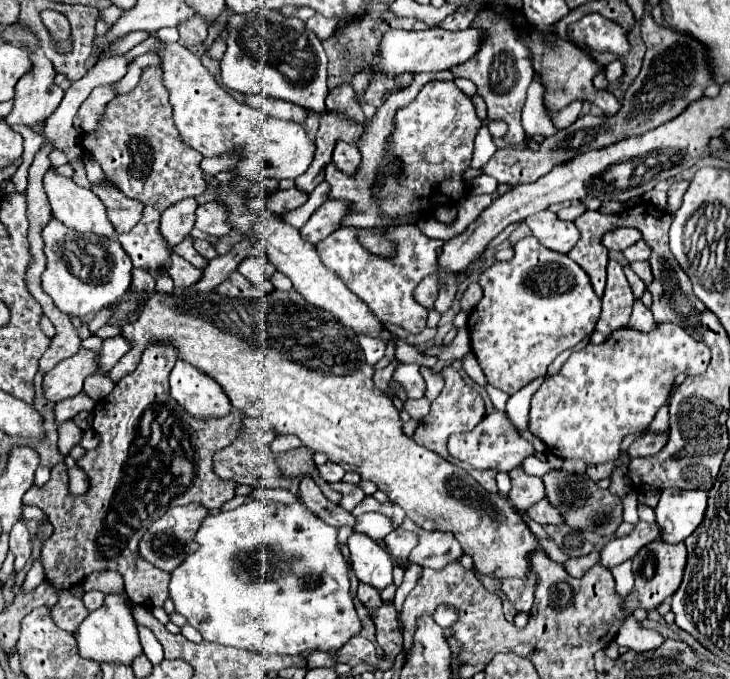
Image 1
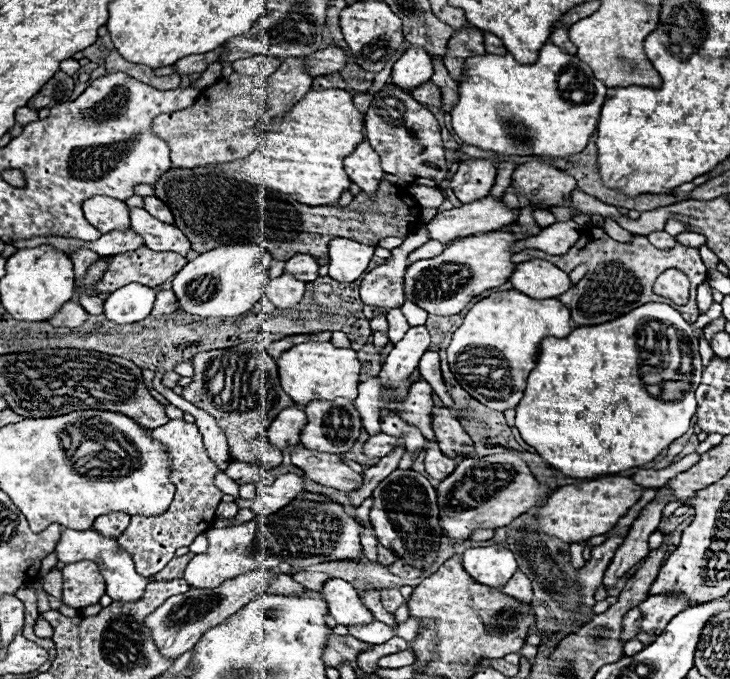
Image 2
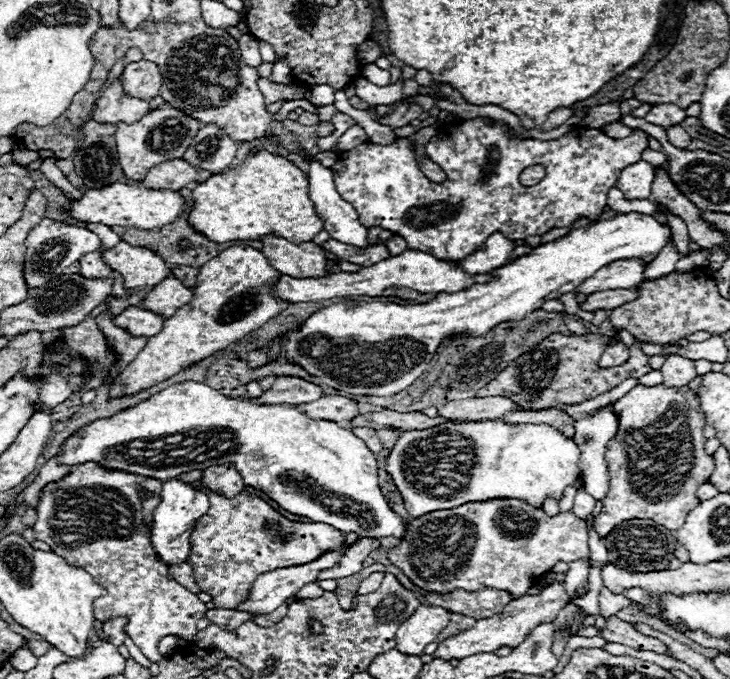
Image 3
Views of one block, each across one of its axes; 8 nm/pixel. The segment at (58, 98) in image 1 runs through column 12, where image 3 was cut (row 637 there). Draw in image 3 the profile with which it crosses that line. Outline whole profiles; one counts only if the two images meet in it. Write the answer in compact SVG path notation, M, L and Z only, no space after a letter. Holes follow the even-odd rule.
M124 616L124 618L112 618L112 620L106 620L106 622L102 622L102 632L110 638L110 642L112 644L116 644L116 646L120 646L120 644L124 644L124 638L126 638L126 632L124 632L124 626L128 624L128 618Z

